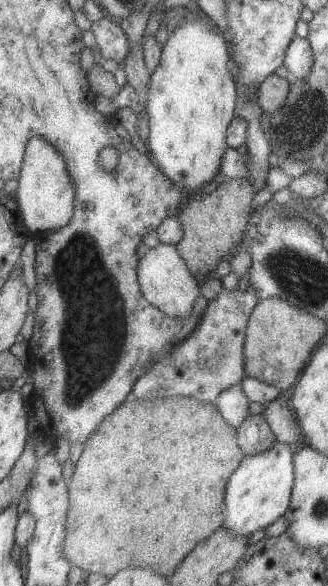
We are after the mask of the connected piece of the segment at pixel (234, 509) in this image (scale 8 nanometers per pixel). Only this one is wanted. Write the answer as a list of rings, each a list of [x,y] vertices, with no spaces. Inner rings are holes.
[[[277,441],[264,452],[243,457],[225,491],[224,529],[232,535],[249,538],[256,531],[267,530],[275,521],[284,517],[291,504],[295,480],[294,455],[288,444]]]

